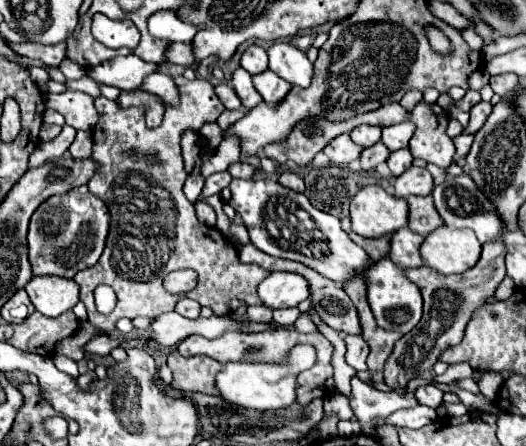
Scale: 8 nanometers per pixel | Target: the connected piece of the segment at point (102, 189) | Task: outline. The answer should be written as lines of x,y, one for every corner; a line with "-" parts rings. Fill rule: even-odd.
176,76
176,86
180,90
180,104
176,108
166,106
164,120
158,128
146,128
140,108
122,110
116,106
116,102
106,100
104,96
98,96
94,100
100,120
92,130
92,138
94,138
94,152
100,152
102,166
94,174
94,178
88,182
88,190
106,202
106,206
110,210
110,232
108,232
106,246
104,246
100,260
94,266
78,272
74,276
74,282
80,286
80,300
84,302
86,310
88,310
88,322
92,326
100,328
108,336
116,334
116,322
120,318
146,316
146,318
154,320
166,312
172,312
176,302
184,296
196,300
200,306
210,306
214,310
214,314
218,314
218,316
228,316
244,304
260,304
256,286
270,274
268,270
264,270
256,264
242,264
238,260
234,244
222,232
218,232
214,226
200,224
196,218
196,212
194,212
194,204
190,204
186,200
186,196
182,192
186,172
182,166
180,136
186,128
192,128
198,132
204,122
214,122
224,112
224,106
218,100
214,86
208,80
202,80
202,78
186,80
184,76
-
122,148
136,148
140,152
140,156
122,154
-
180,268
194,268
198,272
200,280
192,292
188,292
184,296
178,296
178,294
174,296
162,288
162,280
172,270
180,270
-
100,284
108,284
118,296
118,304
116,304
114,312
108,316
102,316
94,306
94,288

